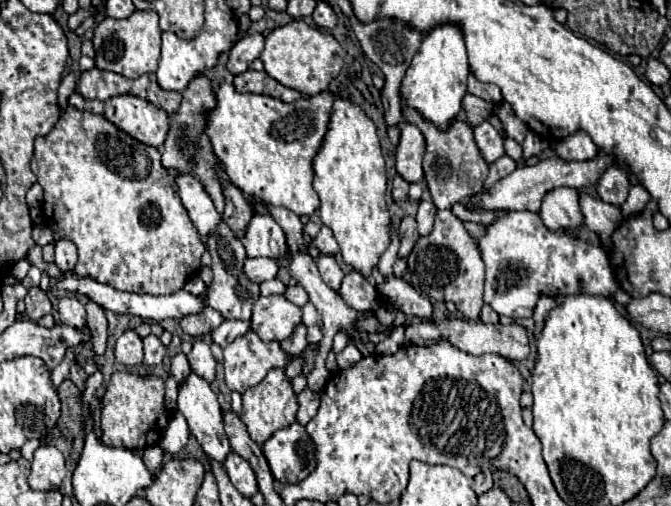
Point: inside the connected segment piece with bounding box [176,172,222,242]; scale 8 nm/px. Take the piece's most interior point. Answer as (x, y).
(202, 212)

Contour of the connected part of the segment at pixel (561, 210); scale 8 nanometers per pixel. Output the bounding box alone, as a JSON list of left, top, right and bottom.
[540,188,582,230]

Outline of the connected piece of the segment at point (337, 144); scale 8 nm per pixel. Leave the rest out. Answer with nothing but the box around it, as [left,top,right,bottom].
[312,90,390,276]

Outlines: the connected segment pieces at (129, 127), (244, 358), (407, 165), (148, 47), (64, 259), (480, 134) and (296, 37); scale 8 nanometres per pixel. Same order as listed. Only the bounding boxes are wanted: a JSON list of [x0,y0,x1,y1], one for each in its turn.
[[104,96,166,148],[224,332,288,394],[396,122,426,182],[94,10,160,78],[56,238,78,270],[474,122,504,164],[260,20,344,96]]

